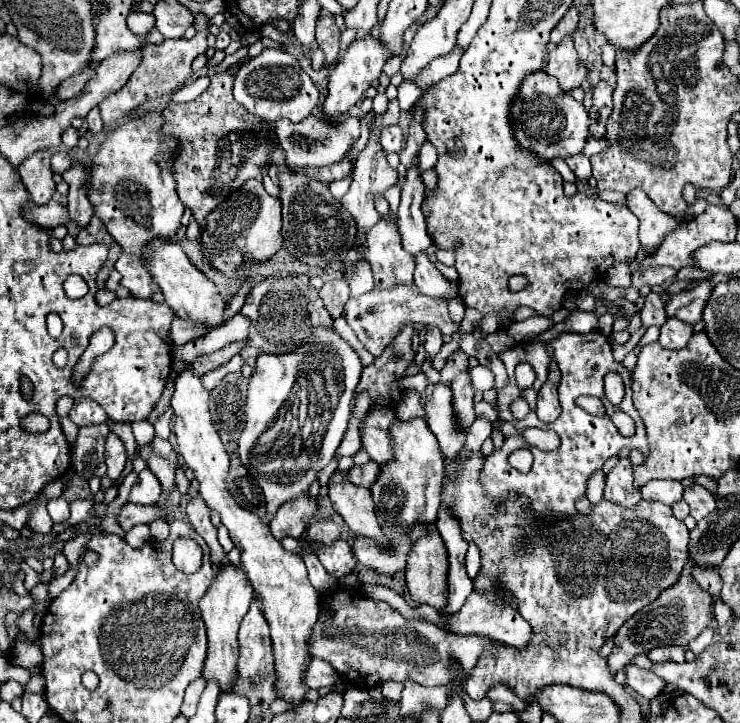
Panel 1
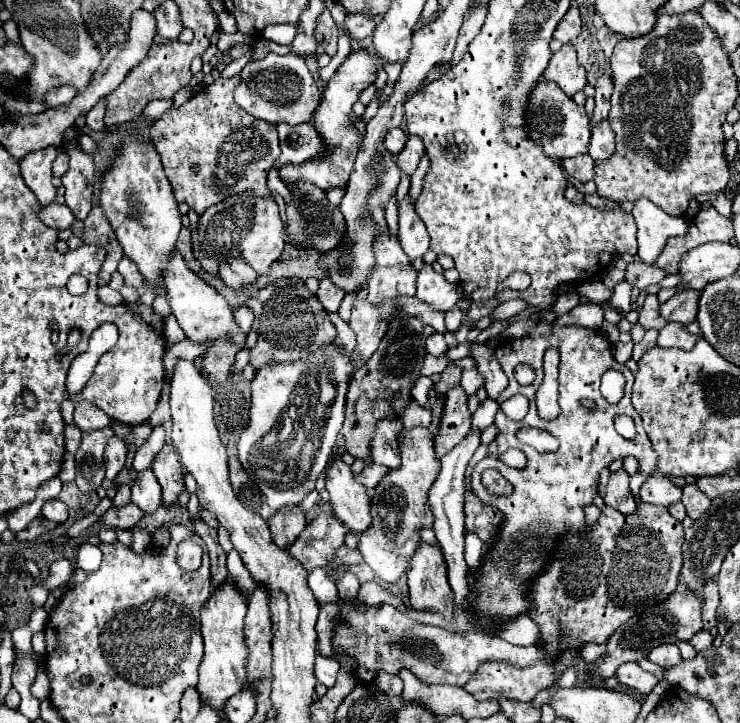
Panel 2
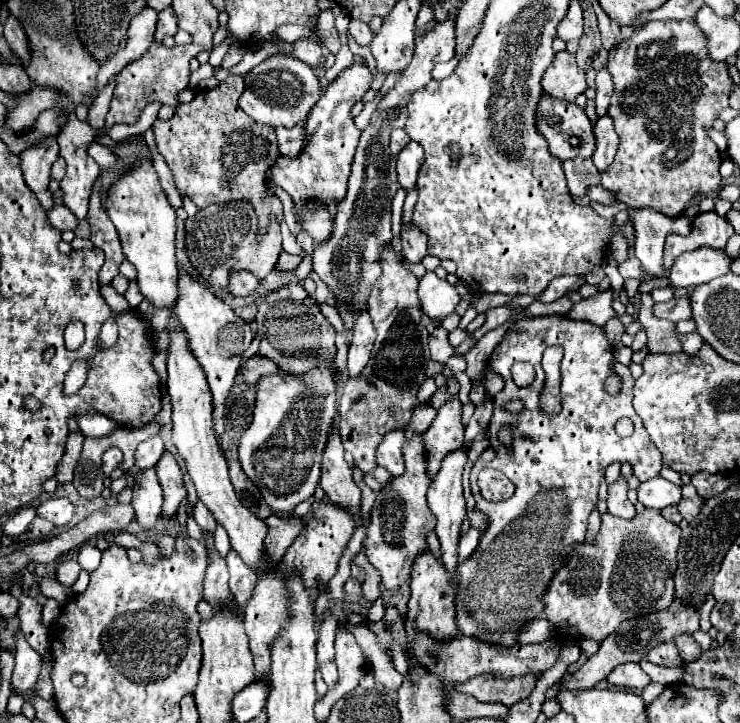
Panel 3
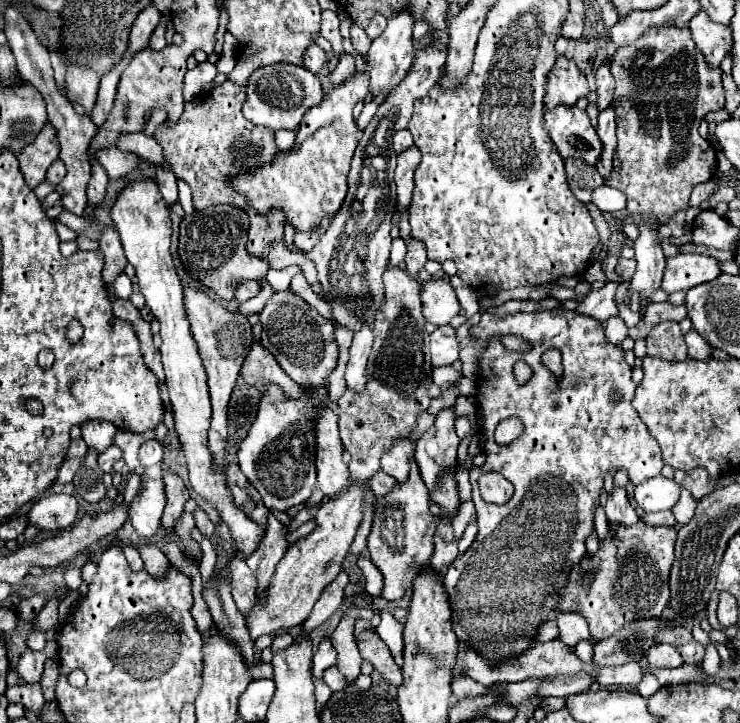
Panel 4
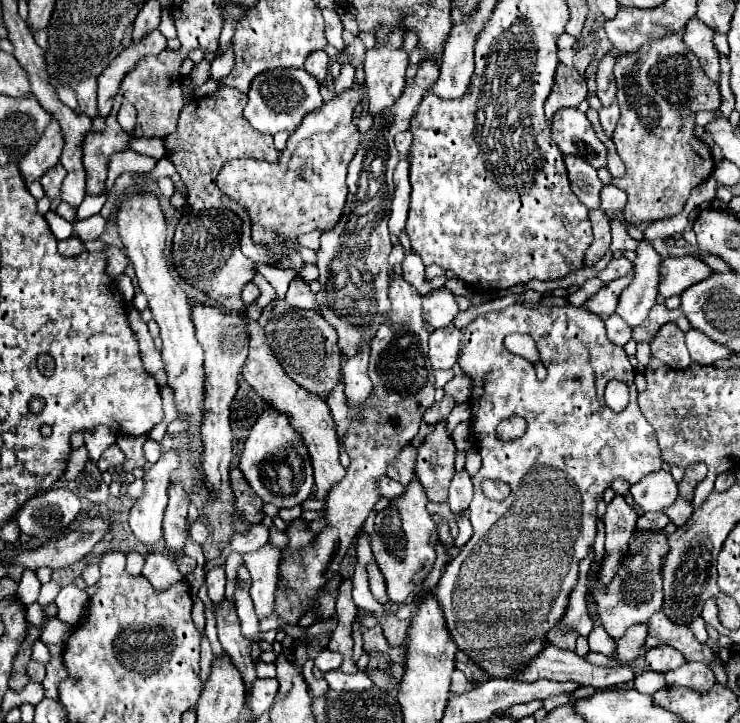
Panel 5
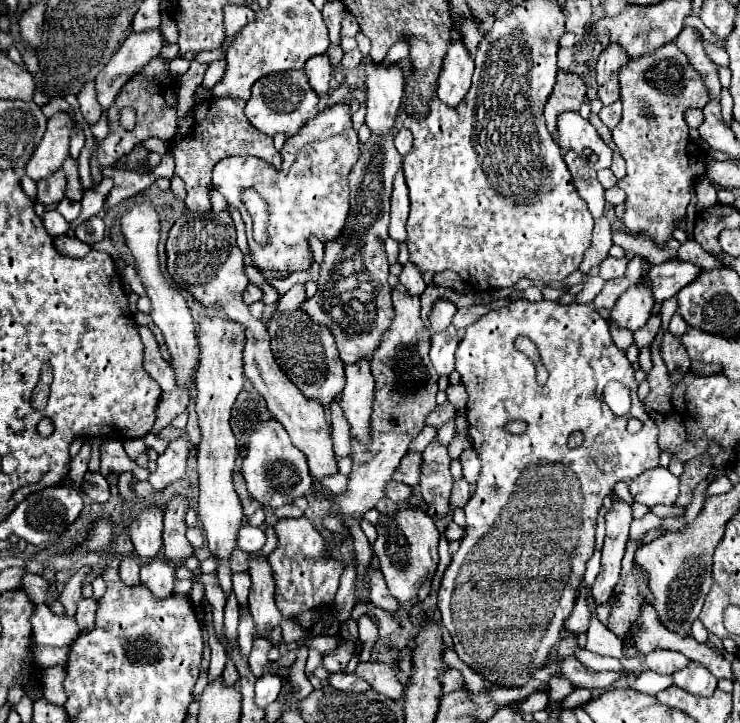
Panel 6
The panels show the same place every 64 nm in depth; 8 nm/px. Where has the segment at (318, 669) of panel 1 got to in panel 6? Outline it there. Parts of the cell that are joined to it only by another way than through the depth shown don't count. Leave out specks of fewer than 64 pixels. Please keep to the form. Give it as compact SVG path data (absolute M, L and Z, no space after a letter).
M338 672L338 674L330 674L328 680L330 680L330 686L334 686L336 690L342 690L342 692L366 692L370 688L368 682L364 682L356 674Z

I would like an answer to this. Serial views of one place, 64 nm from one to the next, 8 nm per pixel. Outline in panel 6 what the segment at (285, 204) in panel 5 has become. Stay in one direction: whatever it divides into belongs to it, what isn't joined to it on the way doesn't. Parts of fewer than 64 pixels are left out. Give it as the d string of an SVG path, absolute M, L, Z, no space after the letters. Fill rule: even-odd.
M346 102L334 104L308 120L300 134L290 136L282 148L282 166L274 168L268 162L252 156L222 158L212 170L212 186L226 198L226 202L242 214L252 264L258 270L302 272L312 266L312 252L308 238L316 236L322 244L336 240L348 218L350 190L348 174L360 158L358 134L352 128L350 108ZM242 188L254 188L270 206L268 246L260 246L252 238L252 218L240 202Z

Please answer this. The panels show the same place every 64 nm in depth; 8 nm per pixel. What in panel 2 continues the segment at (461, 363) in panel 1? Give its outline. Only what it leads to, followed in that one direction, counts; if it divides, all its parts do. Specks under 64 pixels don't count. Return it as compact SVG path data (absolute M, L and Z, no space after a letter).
M446 366L446 370L442 372L440 382L436 384L436 392L438 392L440 396L446 396L446 392L448 392L452 386L458 386L458 384L460 384L460 374L462 374L460 368L456 368L456 366Z

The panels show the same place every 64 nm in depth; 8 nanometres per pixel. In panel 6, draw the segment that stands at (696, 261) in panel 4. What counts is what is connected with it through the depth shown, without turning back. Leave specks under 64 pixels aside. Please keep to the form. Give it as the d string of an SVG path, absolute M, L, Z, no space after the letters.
M668 260L648 270L646 284L652 292L654 302L664 302L676 296L680 288L684 288L688 282L692 282L692 278L696 278L696 274L700 274L698 266L680 260Z

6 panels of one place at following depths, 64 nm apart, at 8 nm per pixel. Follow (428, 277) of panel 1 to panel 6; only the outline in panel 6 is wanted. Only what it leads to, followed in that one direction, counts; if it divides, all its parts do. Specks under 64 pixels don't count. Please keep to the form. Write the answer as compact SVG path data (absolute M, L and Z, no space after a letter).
M438 300L430 312L430 330L432 332L442 332L444 328L450 326L450 320L456 312L456 306L452 302L446 302L446 300Z

